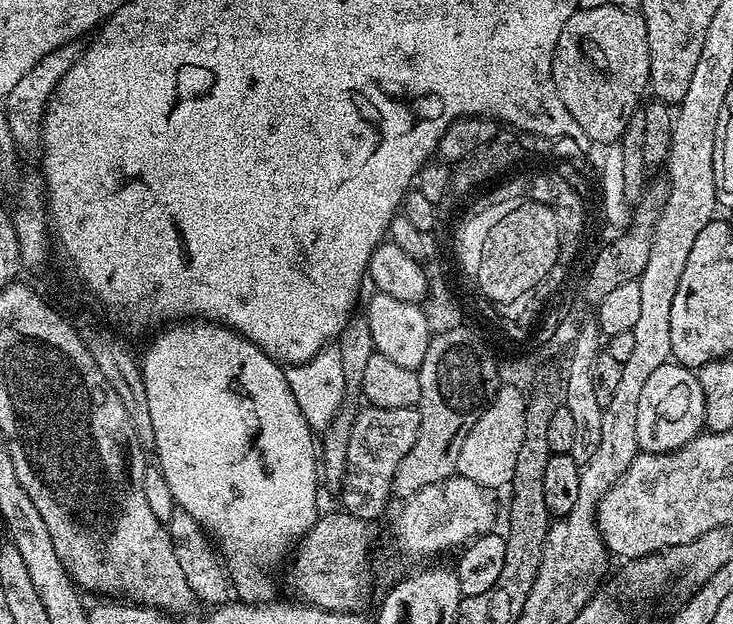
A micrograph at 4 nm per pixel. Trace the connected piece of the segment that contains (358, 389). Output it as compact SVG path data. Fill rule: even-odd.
M354 314L349 317L346 326L336 339L336 349L342 363L342 376L345 379L343 386L343 400L340 403L338 414L331 420L330 426L323 429L323 438L320 438L320 476L322 484L332 492L339 493L344 483L346 450L349 449L350 430L357 420L357 414L363 405L362 379L366 371L367 360L375 352L373 339L370 335L370 326L365 315Z

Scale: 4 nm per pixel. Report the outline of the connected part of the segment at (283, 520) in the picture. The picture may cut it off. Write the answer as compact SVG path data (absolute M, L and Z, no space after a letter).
M188 318L183 322L172 322L161 328L164 329L149 342L148 349L144 352L144 360L142 356L146 402L150 402L150 422L154 426L152 444L160 455L160 472L168 483L169 494L176 499L175 507L190 514L190 518L194 518L194 522L198 522L215 541L229 569L241 568L244 571L244 581L238 584L238 592L240 588L241 594L244 595L241 597L263 597L260 595L268 588L268 570L263 561L274 560L280 557L286 548L291 549L318 519L318 511L316 512L318 444L315 439L312 441L313 429L308 427L306 418L298 410L298 402L294 402L294 394L288 385L285 369L272 357L267 356L257 344L247 340L242 333L235 332L222 323L203 318Z

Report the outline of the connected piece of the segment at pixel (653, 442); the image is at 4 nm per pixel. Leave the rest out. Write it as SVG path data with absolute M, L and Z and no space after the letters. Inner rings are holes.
M675 362L658 366L638 398L638 442L645 452L674 452L701 435L704 423L704 395L695 371Z

